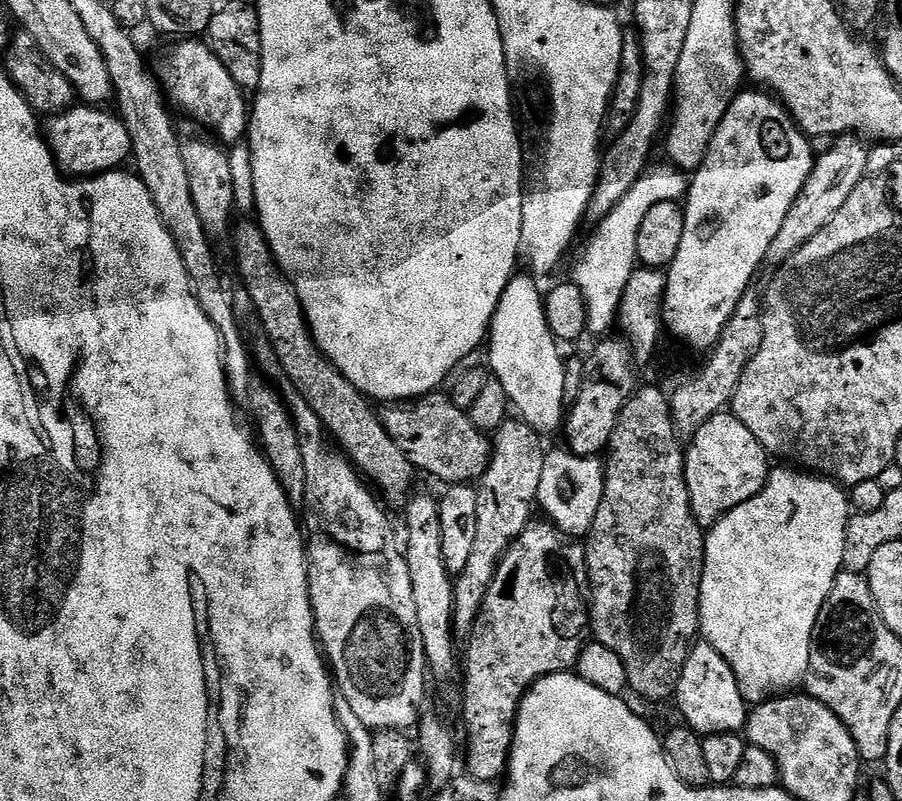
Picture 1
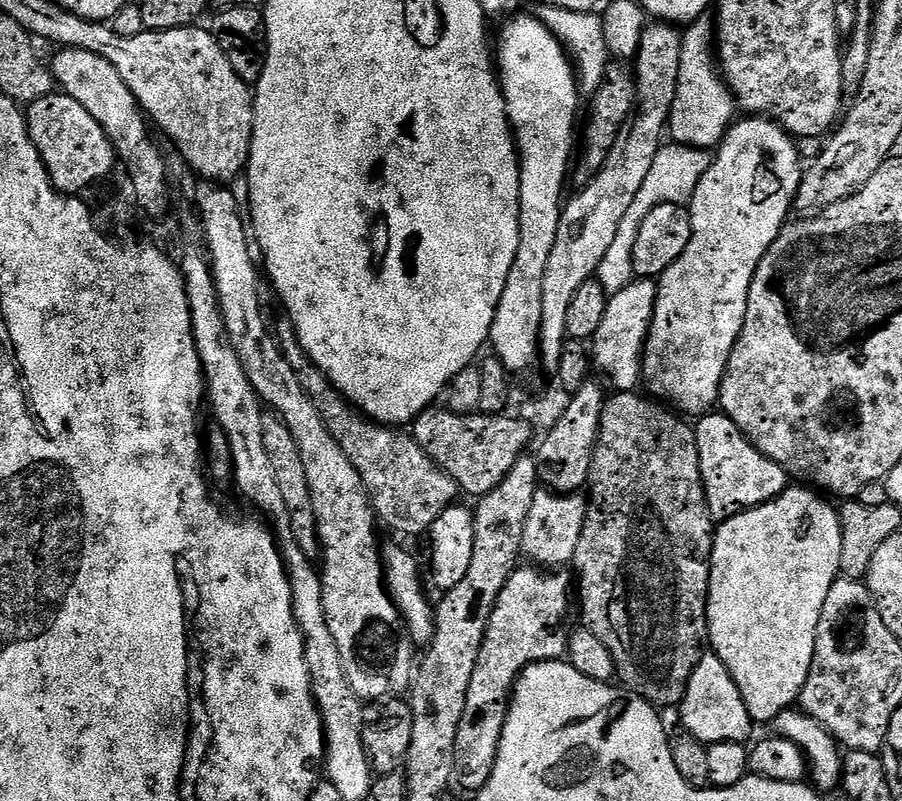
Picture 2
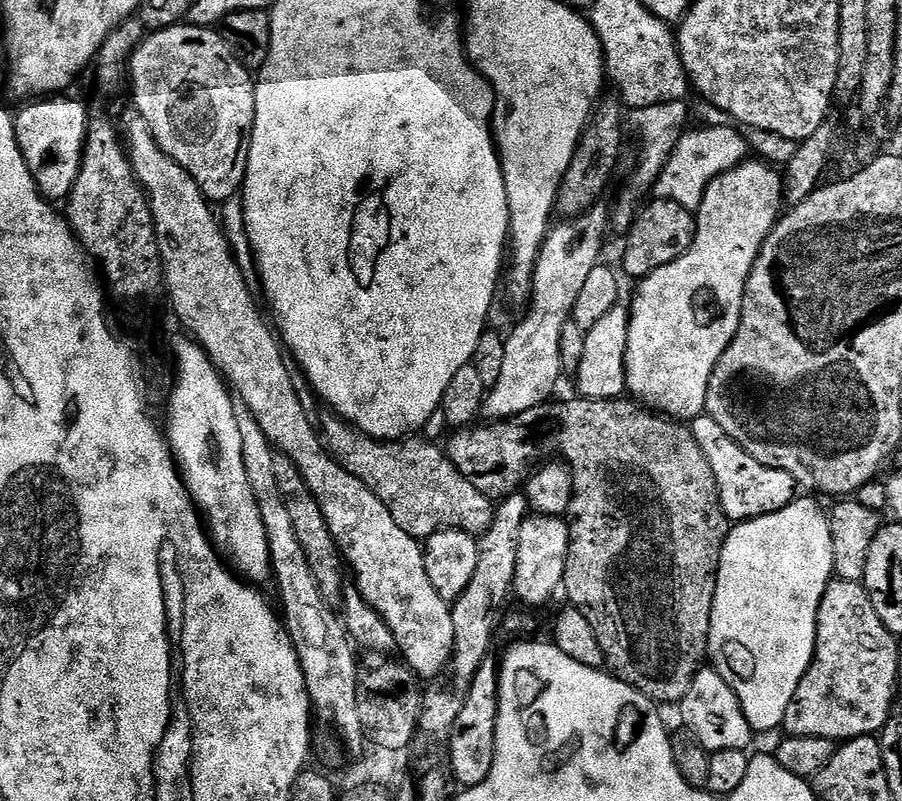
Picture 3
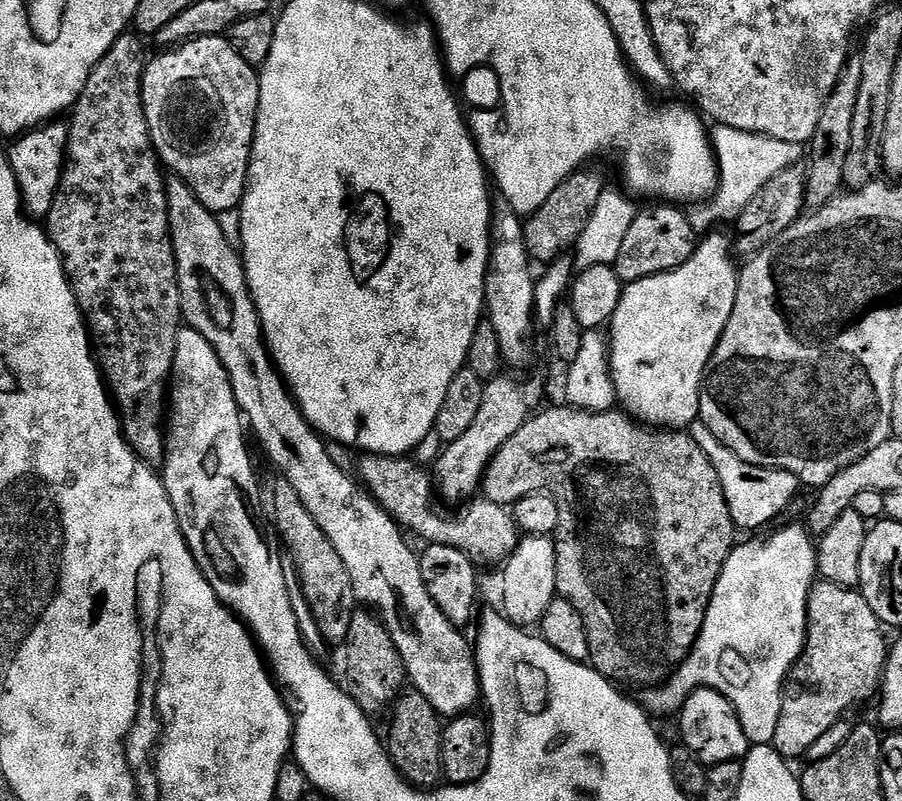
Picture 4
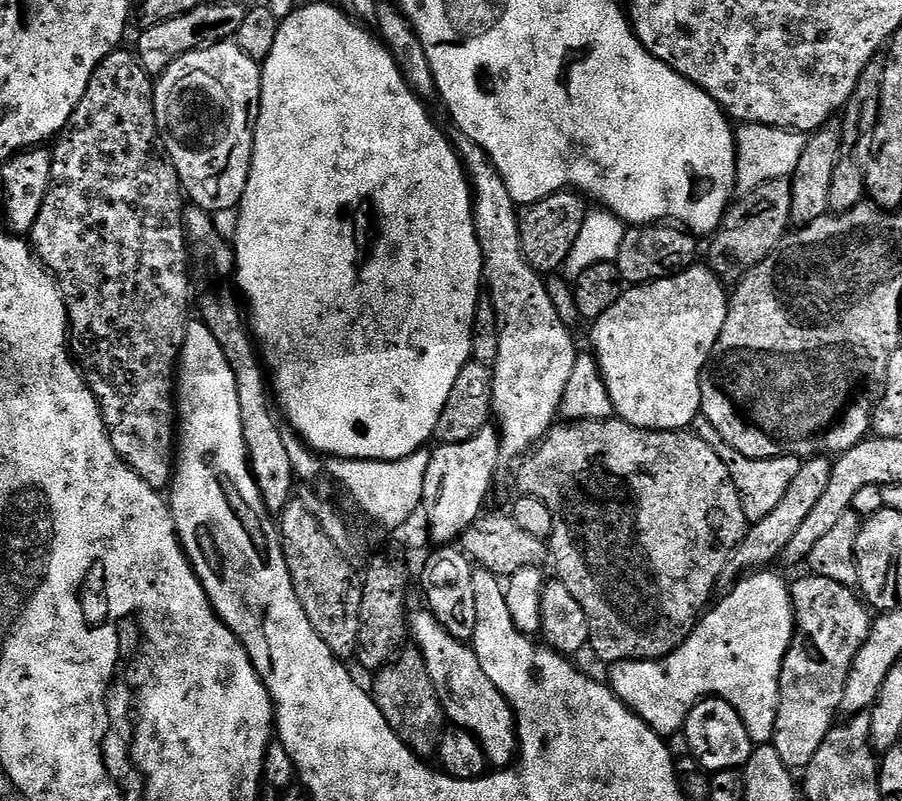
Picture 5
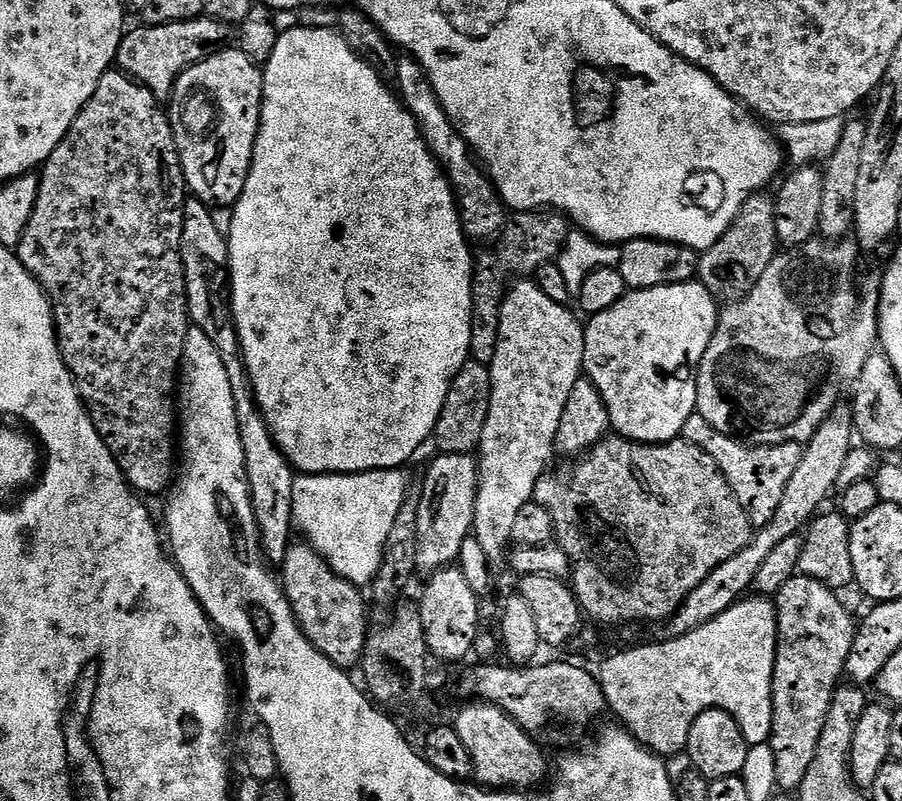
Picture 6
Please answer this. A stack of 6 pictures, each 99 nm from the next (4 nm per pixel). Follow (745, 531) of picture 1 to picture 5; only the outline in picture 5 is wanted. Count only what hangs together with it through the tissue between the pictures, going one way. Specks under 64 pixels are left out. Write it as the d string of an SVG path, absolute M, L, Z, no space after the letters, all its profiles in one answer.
M776 570L753 572L737 580L731 590L725 591L723 595L721 595L724 597L722 597L717 604L715 601L715 603L701 615L696 627L693 628L691 634L686 638L686 642L682 642L682 646L678 650L674 650L668 656L663 656L661 660L627 660L626 662L618 662L617 664L611 665L611 667L607 669L608 677L606 677L606 680L614 695L617 696L635 716L642 718L642 722L646 722L646 726L650 726L658 735L665 738L671 738L675 732L677 735L677 733L683 729L690 710L694 710L694 706L698 701L707 700L709 698L725 700L726 702L730 702L730 706L734 706L734 710L738 710L738 714L750 734L753 745L767 745L774 734L776 715L778 714L778 706L780 705L780 671L782 670L782 662L786 658L786 650L792 641L792 630L794 627L792 618L792 593L790 591L789 581L787 579L784 581L778 573L772 571Z

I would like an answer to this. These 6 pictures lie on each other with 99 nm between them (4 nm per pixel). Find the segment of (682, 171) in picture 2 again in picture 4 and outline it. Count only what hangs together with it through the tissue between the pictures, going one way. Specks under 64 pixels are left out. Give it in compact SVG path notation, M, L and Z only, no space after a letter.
M716 124L711 129L712 150L716 153L716 163L720 170L718 181L718 197L720 196L720 212L729 218L740 215L741 210L774 178L774 174L782 174L790 166L801 163L801 145L782 142L778 138L770 138L762 134L754 134L746 130L734 130L725 124Z

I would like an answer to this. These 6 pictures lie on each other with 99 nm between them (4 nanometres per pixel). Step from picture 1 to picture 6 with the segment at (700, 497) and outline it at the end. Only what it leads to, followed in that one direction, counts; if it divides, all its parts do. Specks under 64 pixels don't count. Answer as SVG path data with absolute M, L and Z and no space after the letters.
M698 414L686 418L682 438L686 442L706 450L706 454L710 454L710 458L714 458L714 462L718 462L718 466L722 470L724 477L730 482L738 502L746 510L748 519L756 526L768 524L774 518L774 510L778 510L778 502L782 502L782 494L786 494L786 482L790 482L794 470L798 470L798 462L802 462L802 454L804 453L803 447L799 444L753 446L747 442L741 442L734 436L727 436L718 430L714 430L714 426L710 426L710 422L706 422L706 418L702 418Z

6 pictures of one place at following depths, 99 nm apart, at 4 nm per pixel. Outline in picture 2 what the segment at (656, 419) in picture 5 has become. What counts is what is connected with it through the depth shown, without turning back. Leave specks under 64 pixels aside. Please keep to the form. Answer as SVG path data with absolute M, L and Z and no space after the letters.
M754 115L744 119L748 120L737 119L724 135L724 141L715 149L710 170L702 174L702 182L694 190L690 246L658 278L654 318L644 340L643 387L648 387L657 401L688 418L707 416L717 407L720 383L746 318L750 282L766 250L770 250L774 238L789 223L788 211L793 211L796 191L800 189L802 159L797 141L773 120Z

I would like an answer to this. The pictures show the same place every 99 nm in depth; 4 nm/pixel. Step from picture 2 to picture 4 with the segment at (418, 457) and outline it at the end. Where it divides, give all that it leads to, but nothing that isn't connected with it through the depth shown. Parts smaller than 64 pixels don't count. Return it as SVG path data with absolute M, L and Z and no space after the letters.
M364 454L359 457L360 476L363 487L372 493L372 496L382 508L392 515L393 520L401 529L413 532L424 539L425 545L441 544L442 546L454 546L454 550L462 550L473 562L484 564L496 564L507 561L518 543L518 529L513 513L503 504L495 504L483 498L472 498L457 510L453 516L447 516L444 512L436 512L432 505L432 492L434 496L434 480L427 467L421 466L415 459L408 456L374 456Z

